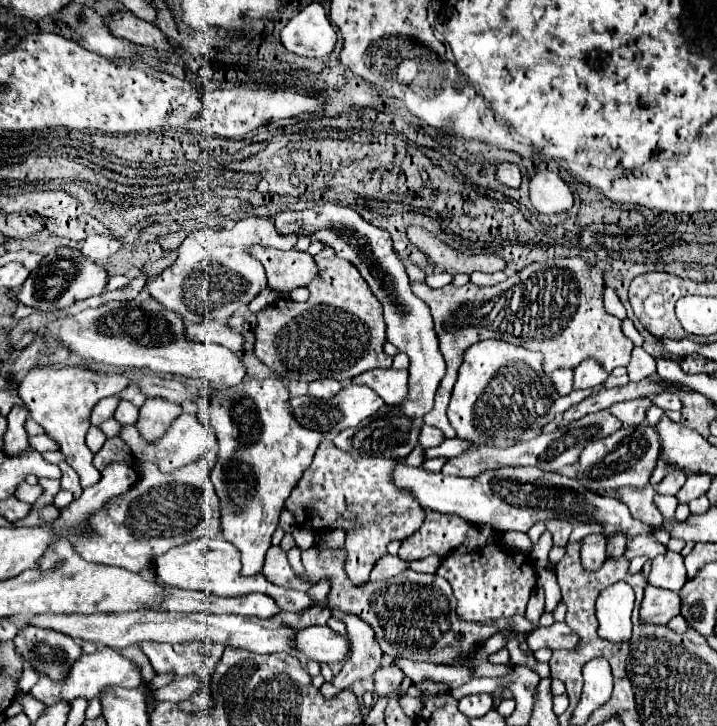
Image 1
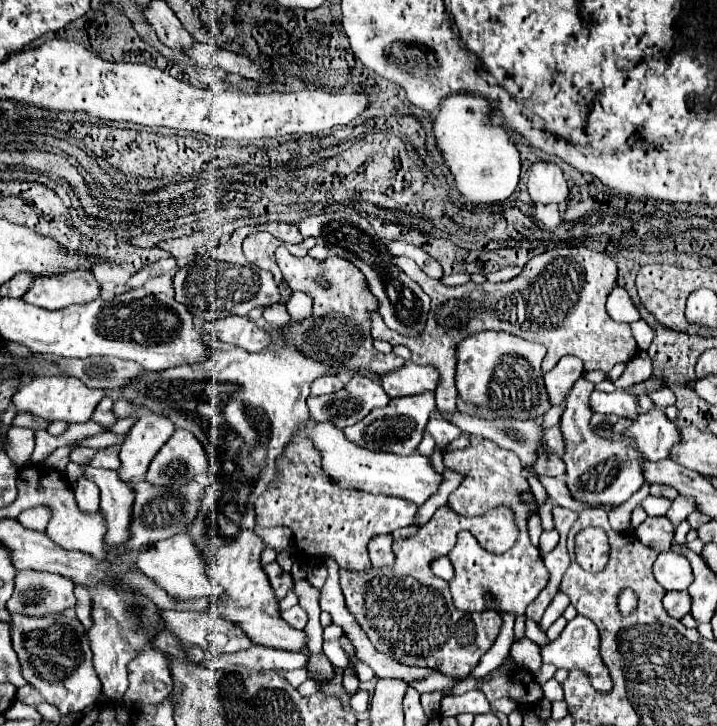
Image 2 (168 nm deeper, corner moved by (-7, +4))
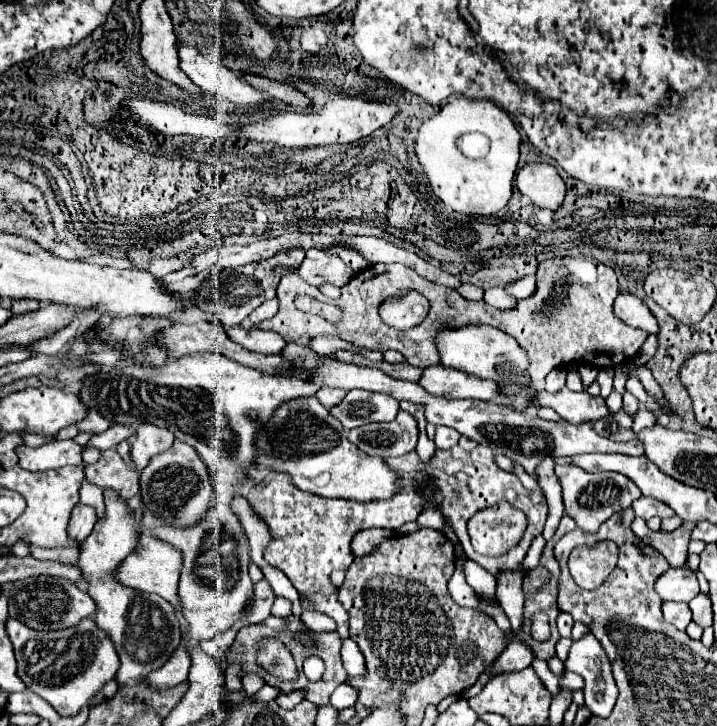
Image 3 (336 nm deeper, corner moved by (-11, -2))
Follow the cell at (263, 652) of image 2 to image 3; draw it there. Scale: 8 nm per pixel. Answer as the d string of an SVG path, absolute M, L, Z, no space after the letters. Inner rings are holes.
M249 674L249 676L245 676L243 680L243 688L245 688L245 692L247 692L247 696L253 696L255 692L259 692L261 688L263 688L263 678L259 678L259 676L255 676L255 674Z

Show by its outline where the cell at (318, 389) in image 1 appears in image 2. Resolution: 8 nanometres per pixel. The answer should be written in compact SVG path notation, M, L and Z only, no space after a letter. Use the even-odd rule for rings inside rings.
M323 374L319 376L313 384L311 384L311 394L313 396L321 396L321 394L333 394L337 390L341 390L345 384L337 374Z

